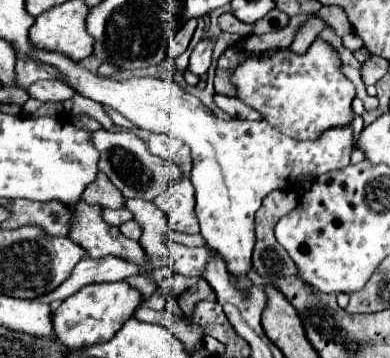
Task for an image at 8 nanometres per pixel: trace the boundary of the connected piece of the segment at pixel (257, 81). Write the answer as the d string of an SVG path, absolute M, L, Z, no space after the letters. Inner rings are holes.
M314 40L310 50L304 56L298 56L294 52L286 50L272 50L264 52L262 56L248 58L236 72L232 74L232 82L238 88L238 98L258 110L266 122L270 122L274 128L278 128L282 134L296 138L296 140L316 140L320 138L326 130L338 128L338 126L348 126L354 120L352 112L352 100L356 96L354 84L340 72L340 58L336 52L322 40Z

